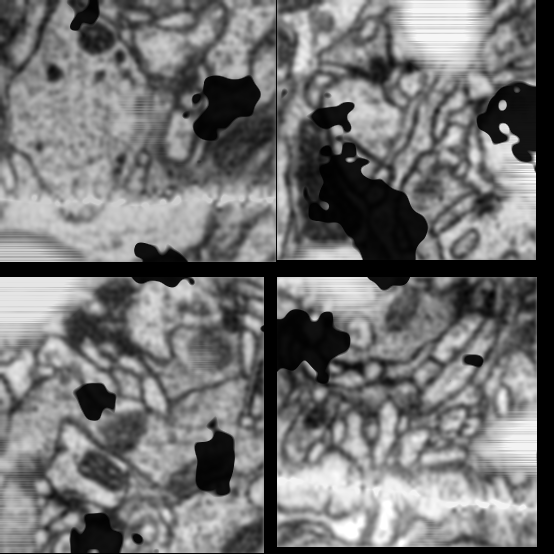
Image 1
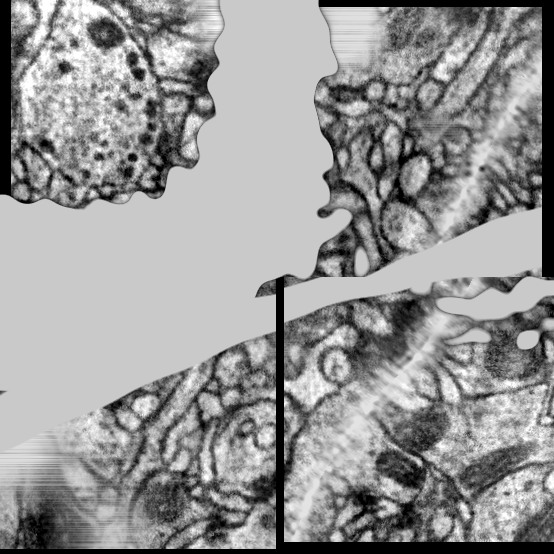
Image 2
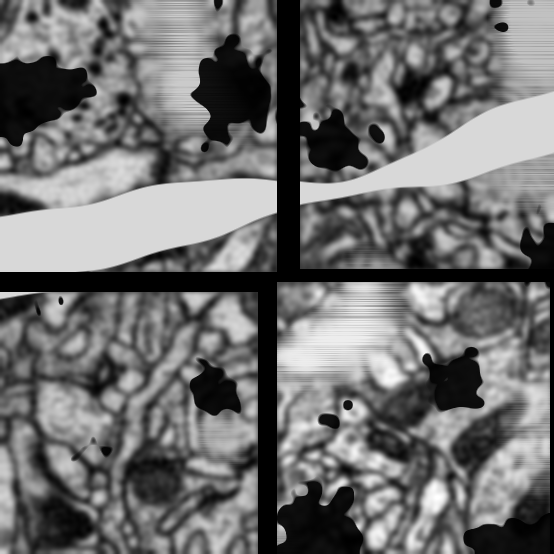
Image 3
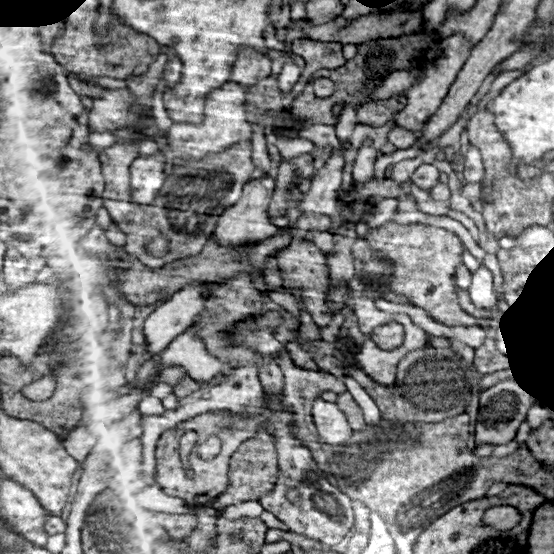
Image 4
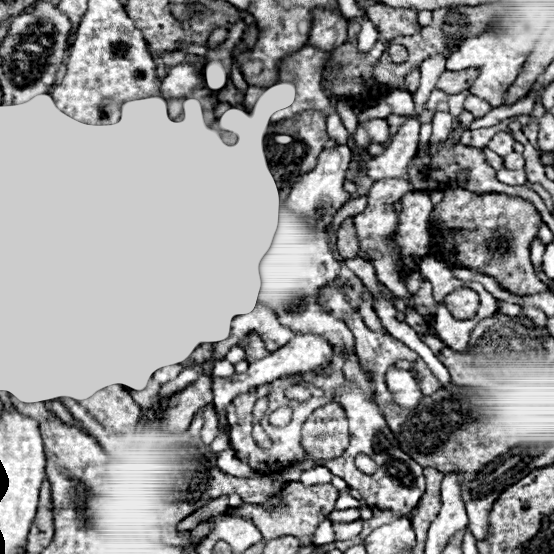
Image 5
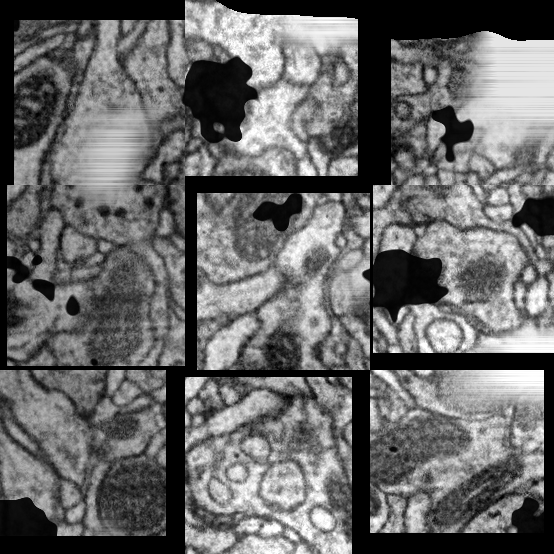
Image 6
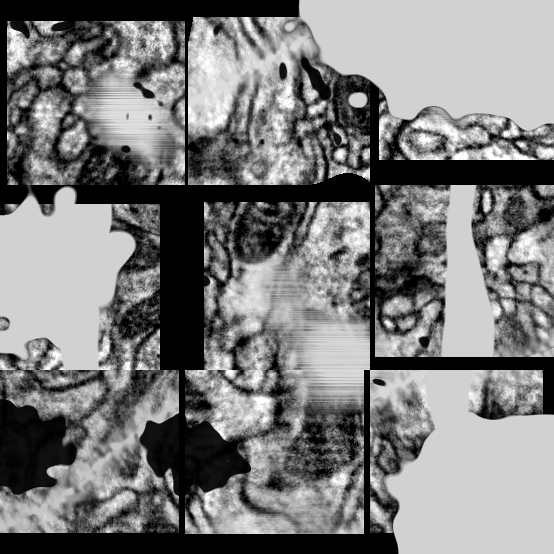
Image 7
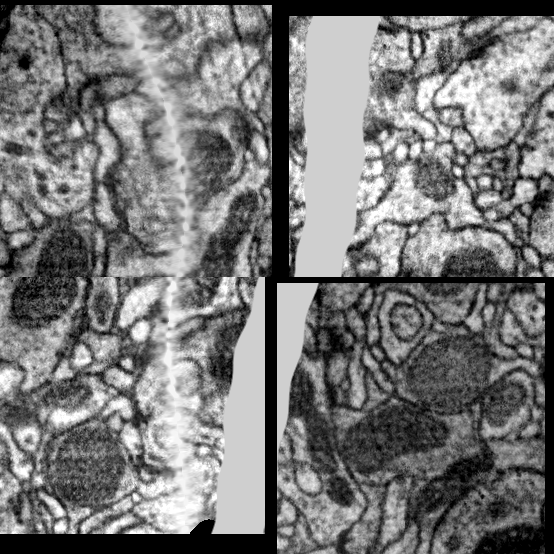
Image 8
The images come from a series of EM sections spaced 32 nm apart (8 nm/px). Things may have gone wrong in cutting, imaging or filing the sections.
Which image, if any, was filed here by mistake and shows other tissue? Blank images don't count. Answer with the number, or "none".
none

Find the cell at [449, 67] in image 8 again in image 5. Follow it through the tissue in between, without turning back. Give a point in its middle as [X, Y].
[434, 67]

